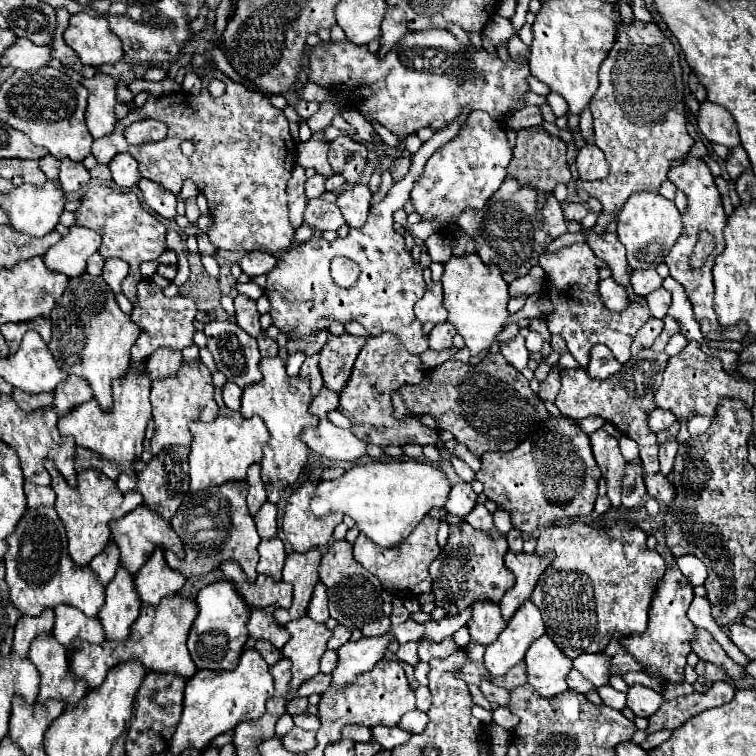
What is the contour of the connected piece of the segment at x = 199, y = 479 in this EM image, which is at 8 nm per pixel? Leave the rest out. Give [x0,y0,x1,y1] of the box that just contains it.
[189,408,269,490]

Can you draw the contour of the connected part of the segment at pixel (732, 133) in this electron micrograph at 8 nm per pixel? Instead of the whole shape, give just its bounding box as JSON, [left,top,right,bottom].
[697,100,741,148]

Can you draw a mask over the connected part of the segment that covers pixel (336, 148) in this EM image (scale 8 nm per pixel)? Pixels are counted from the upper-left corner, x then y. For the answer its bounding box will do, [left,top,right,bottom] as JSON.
[329,136,367,184]

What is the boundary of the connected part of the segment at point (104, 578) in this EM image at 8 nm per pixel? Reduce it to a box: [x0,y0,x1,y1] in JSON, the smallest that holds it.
[89,540,121,584]

